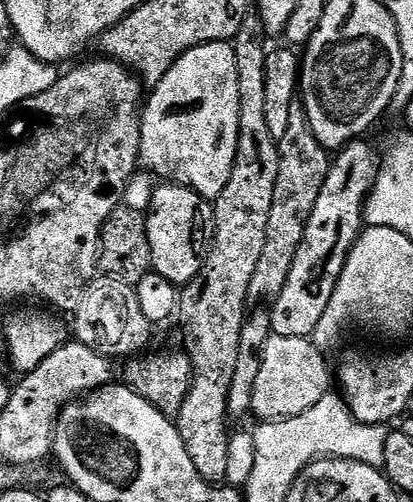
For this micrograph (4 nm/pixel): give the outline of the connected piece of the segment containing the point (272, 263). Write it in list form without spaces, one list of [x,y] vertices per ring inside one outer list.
[[[293,104],[287,131],[283,139],[276,144],[279,155],[278,181],[275,183],[273,206],[267,220],[263,255],[259,258],[255,275],[251,277],[249,296],[254,302],[268,302],[283,291],[297,248],[303,239],[307,219],[311,211],[315,211],[315,199],[319,199],[319,191],[323,191],[323,183],[327,179],[331,164],[330,150],[323,148],[319,139],[315,139],[304,104]]]

